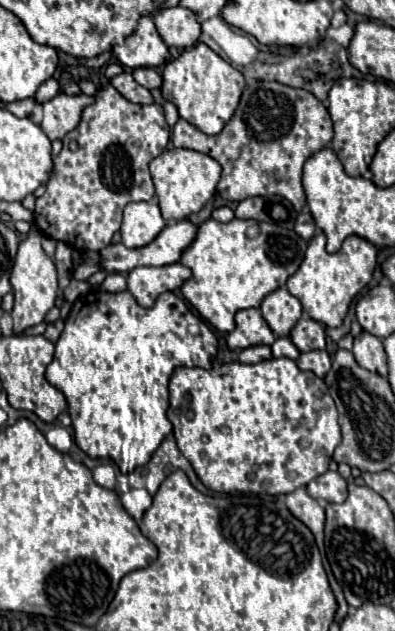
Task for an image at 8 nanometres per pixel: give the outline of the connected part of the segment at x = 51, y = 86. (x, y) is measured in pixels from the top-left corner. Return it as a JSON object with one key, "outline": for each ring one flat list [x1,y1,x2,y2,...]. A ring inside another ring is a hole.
{"outline":[[52,77,52,79,46,79,46,83,42,83,42,87,36,91,36,101,38,103,46,103,50,101,52,97,56,97,58,93,62,93,58,81]]}

